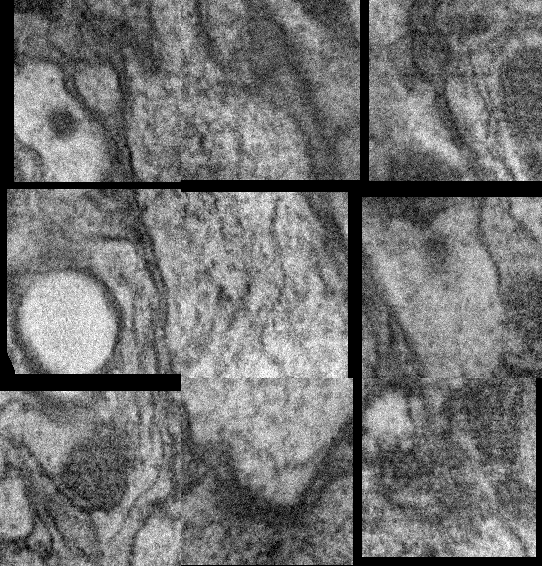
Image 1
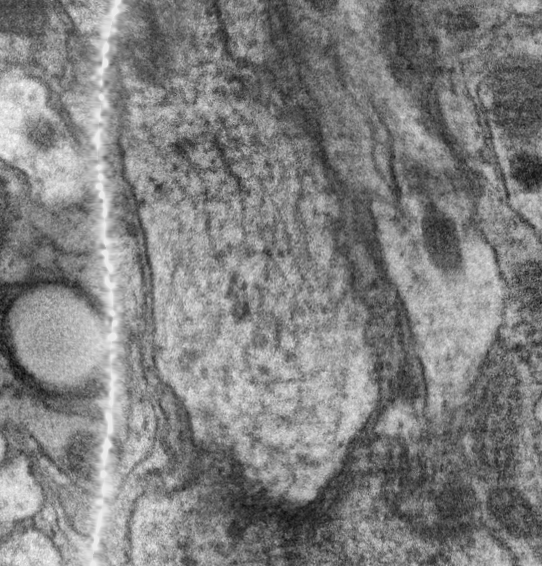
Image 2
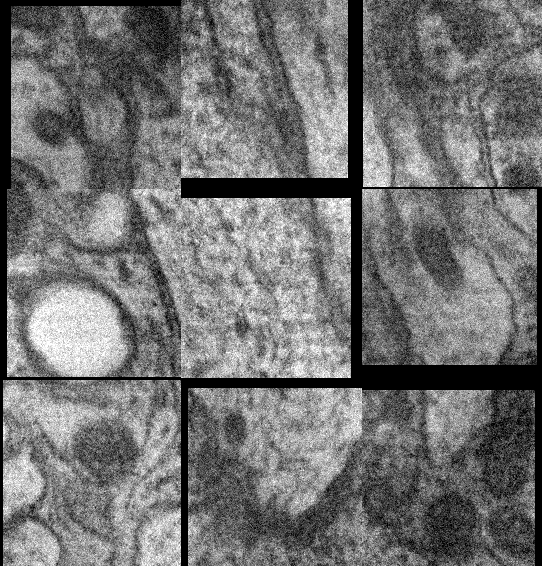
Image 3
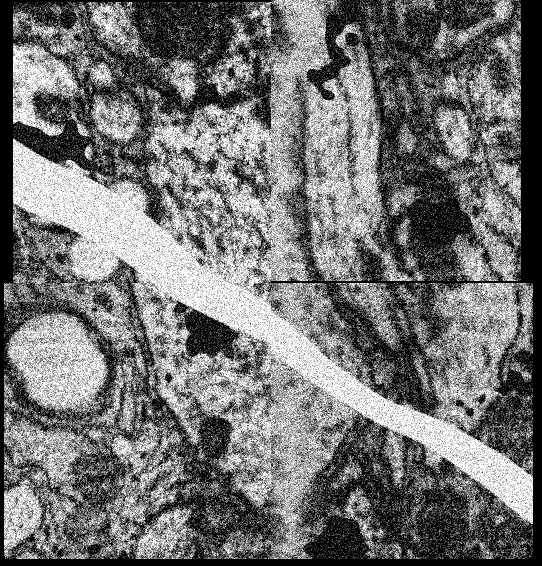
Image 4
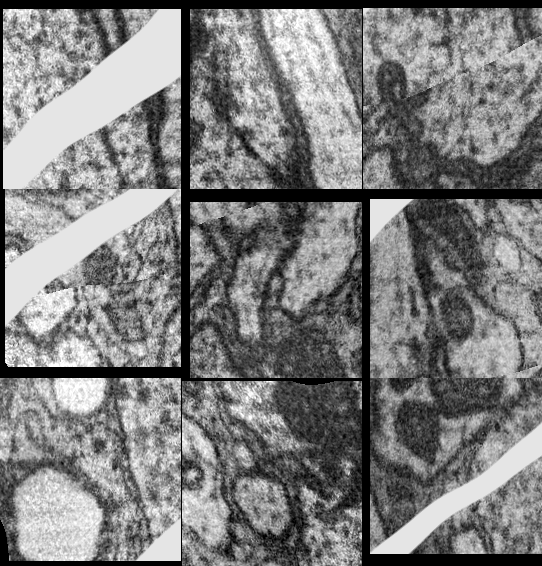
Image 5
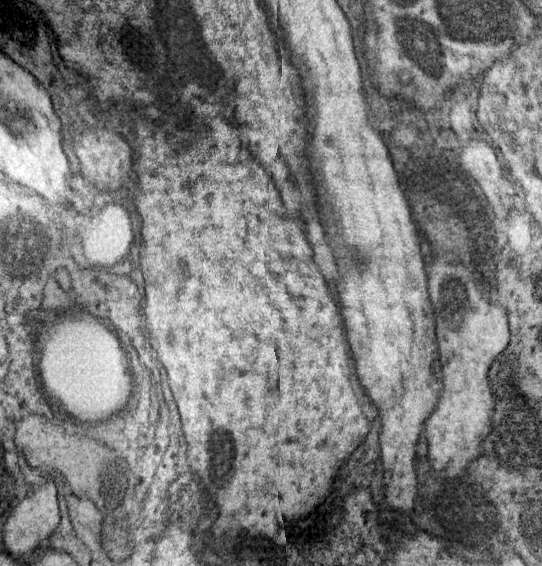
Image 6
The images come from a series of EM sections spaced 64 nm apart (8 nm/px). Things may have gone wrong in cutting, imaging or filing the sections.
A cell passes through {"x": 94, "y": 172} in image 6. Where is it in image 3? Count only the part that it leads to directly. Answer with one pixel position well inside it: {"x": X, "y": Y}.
{"x": 105, "y": 117}

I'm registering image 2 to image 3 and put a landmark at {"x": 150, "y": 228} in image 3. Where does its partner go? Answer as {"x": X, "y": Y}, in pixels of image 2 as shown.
{"x": 145, "y": 209}

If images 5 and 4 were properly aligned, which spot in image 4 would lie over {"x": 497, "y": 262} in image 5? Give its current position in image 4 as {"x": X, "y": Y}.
{"x": 485, "y": 219}

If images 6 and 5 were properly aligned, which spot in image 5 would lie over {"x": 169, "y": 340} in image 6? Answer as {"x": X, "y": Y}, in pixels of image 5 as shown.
{"x": 150, "y": 491}

